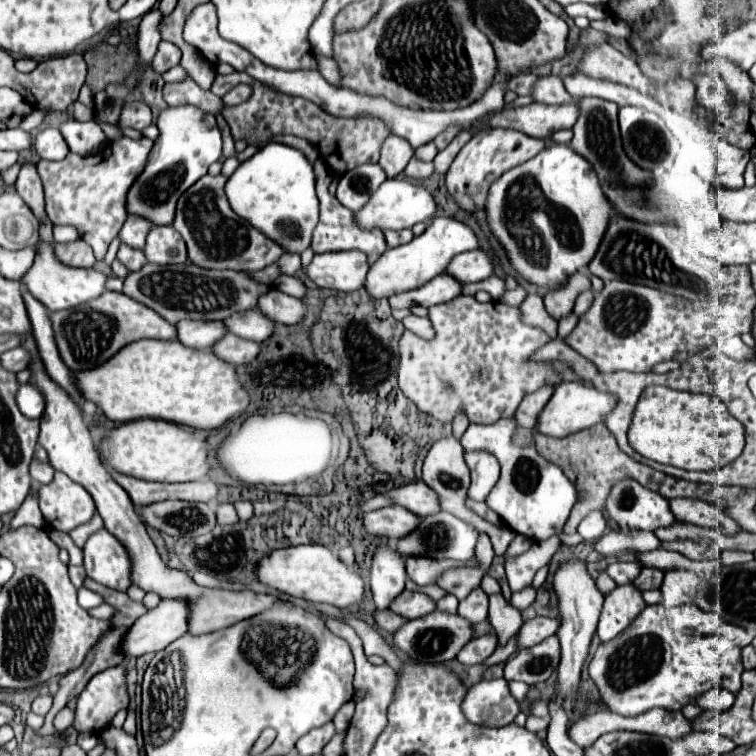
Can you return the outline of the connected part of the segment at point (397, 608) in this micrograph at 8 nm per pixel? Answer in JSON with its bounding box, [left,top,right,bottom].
[390,590,436,620]

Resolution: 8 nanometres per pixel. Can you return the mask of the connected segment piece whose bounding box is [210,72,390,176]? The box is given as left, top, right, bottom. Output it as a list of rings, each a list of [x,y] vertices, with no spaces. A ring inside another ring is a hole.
[[[232,72],[228,76],[216,76],[212,84],[214,94],[226,94],[232,90],[236,84],[250,84],[252,86],[252,96],[232,108],[224,108],[222,116],[226,118],[234,142],[246,140],[248,146],[264,148],[276,134],[294,134],[300,138],[306,138],[310,144],[314,144],[328,166],[328,170],[336,176],[354,170],[362,164],[378,162],[380,158],[380,148],[386,136],[390,136],[390,130],[386,128],[384,120],[378,120],[374,116],[352,116],[352,118],[342,118],[342,116],[330,116],[324,112],[320,106],[308,102],[306,98],[290,98],[282,92],[274,92],[262,82],[254,80],[252,76],[246,76],[244,72]]]

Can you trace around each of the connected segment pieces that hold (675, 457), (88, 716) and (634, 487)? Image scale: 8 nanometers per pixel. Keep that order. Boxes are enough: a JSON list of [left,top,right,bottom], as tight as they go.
[[628,386,746,470],[74,666,128,732],[606,478,676,532]]

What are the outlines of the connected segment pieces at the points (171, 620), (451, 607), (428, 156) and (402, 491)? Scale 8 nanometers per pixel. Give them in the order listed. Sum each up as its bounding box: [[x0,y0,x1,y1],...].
[[122,598,188,658],[437,594,459,613],[414,142,438,162],[388,480,442,518]]

